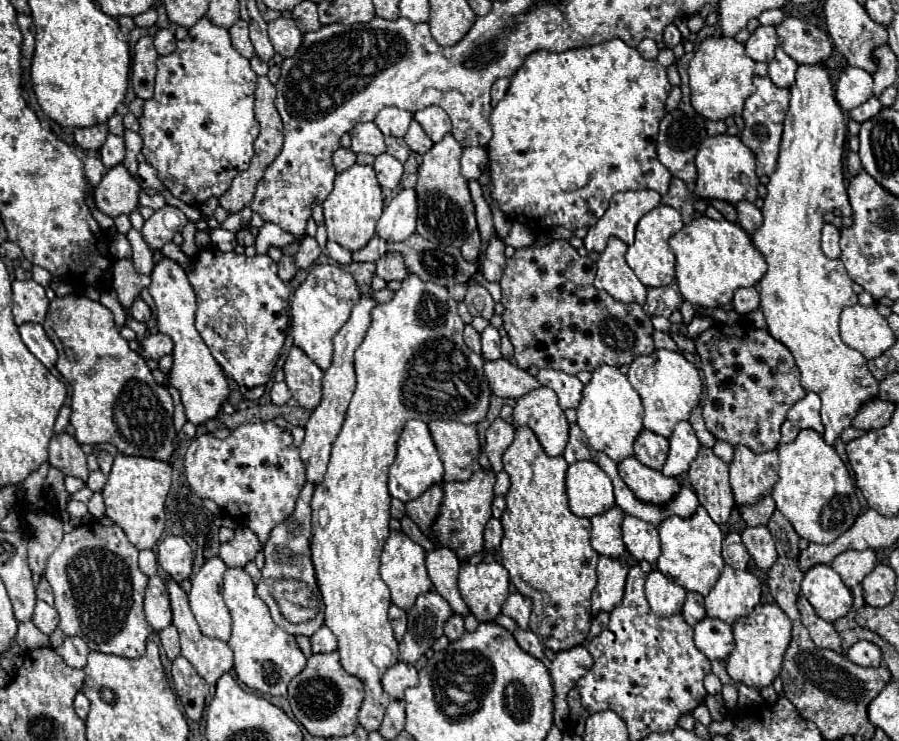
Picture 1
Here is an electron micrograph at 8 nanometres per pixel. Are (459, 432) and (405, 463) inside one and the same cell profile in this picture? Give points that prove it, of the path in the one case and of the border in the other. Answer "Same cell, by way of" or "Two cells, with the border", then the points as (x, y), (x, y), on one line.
Two cells, with the border (428, 424), (429, 431), (431, 432), (431, 437), (435, 442), (435, 447), (437, 448), (441, 461), (443, 462), (444, 481)

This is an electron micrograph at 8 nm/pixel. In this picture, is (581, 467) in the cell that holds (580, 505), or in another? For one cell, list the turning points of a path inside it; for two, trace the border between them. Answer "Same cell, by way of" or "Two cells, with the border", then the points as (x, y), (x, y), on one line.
Same cell, by way of (582, 495)

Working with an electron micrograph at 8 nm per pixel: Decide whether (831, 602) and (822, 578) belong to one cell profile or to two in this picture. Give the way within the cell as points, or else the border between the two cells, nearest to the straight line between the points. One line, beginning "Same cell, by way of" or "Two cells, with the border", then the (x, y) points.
Same cell, by way of (821, 593)

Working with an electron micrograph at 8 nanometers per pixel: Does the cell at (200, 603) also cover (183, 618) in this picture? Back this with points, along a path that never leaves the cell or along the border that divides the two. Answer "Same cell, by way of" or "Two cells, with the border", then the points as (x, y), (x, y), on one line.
Two cells, with the border (188, 592), (188, 602), (199, 624), (201, 633), (211, 639), (227, 642)

